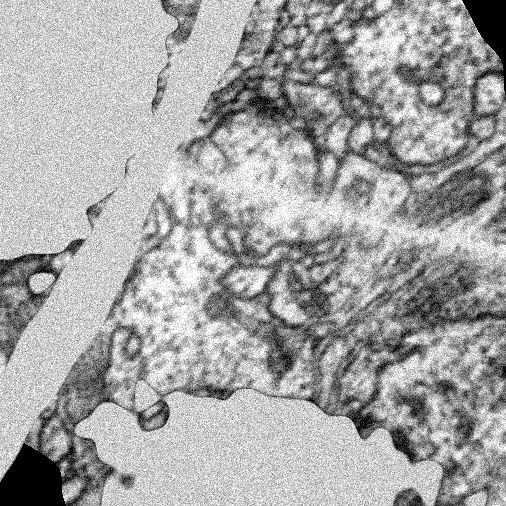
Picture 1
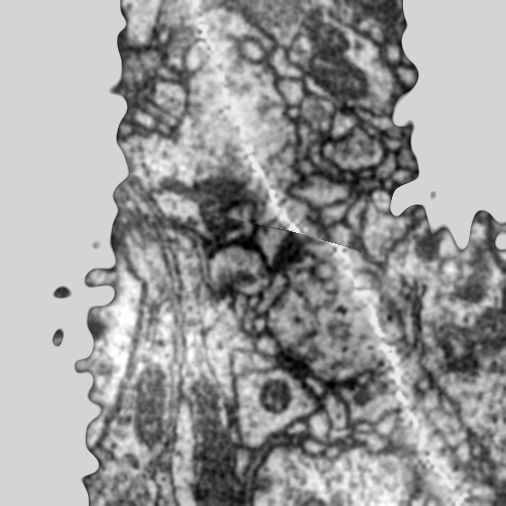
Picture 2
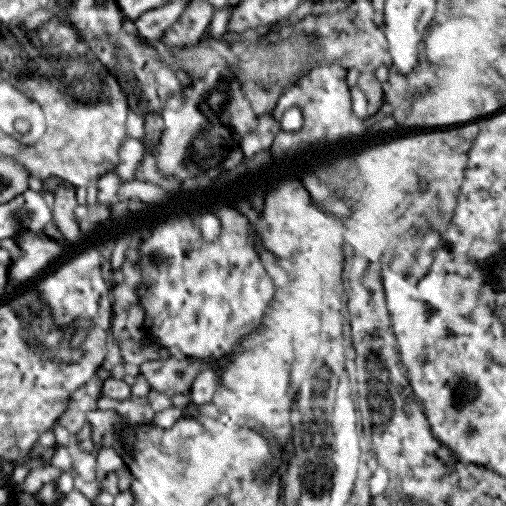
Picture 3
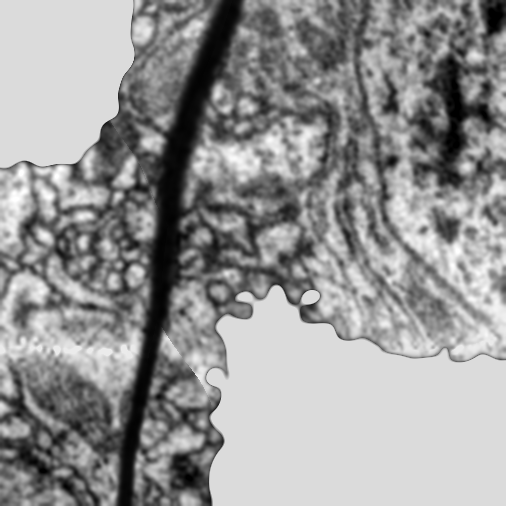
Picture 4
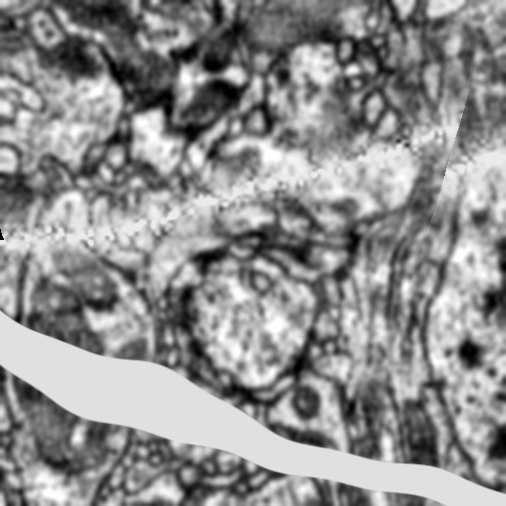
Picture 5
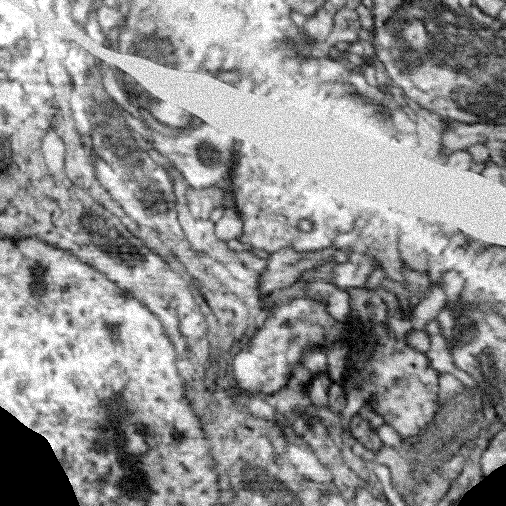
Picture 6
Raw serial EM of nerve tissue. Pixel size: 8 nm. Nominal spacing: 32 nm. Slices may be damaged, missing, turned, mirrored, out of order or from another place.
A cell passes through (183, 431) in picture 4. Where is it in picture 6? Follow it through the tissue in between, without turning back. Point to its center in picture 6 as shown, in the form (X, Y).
(316, 28)

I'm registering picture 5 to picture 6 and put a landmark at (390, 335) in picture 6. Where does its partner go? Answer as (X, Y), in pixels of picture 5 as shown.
(285, 143)

